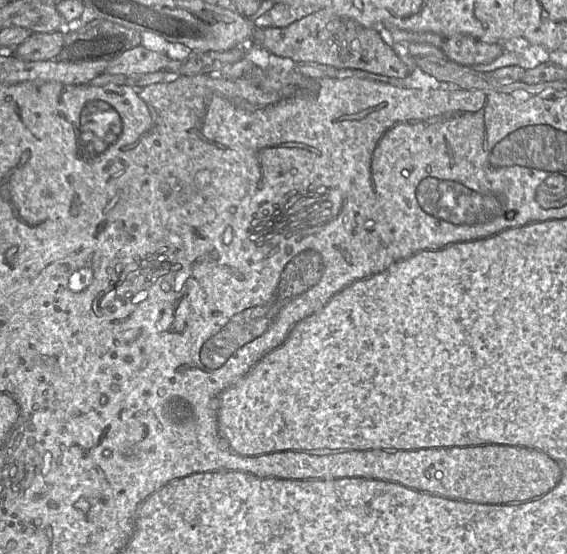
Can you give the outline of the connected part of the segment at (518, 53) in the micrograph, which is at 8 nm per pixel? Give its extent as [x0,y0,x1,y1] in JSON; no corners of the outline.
[472,42,549,72]

